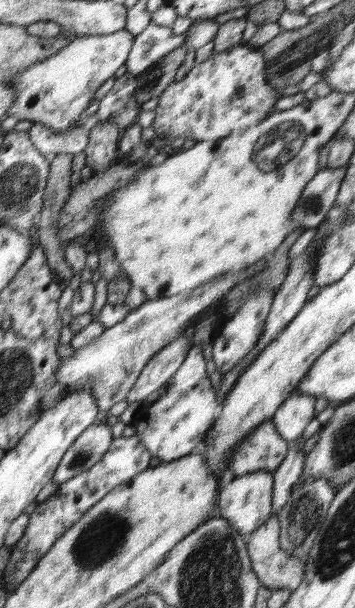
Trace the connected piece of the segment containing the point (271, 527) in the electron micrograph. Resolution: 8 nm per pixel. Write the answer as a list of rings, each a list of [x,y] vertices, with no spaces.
[[[271,515],[258,531],[254,531],[246,547],[254,572],[268,590],[288,588],[294,591],[302,584],[303,560],[284,552],[278,515]]]

